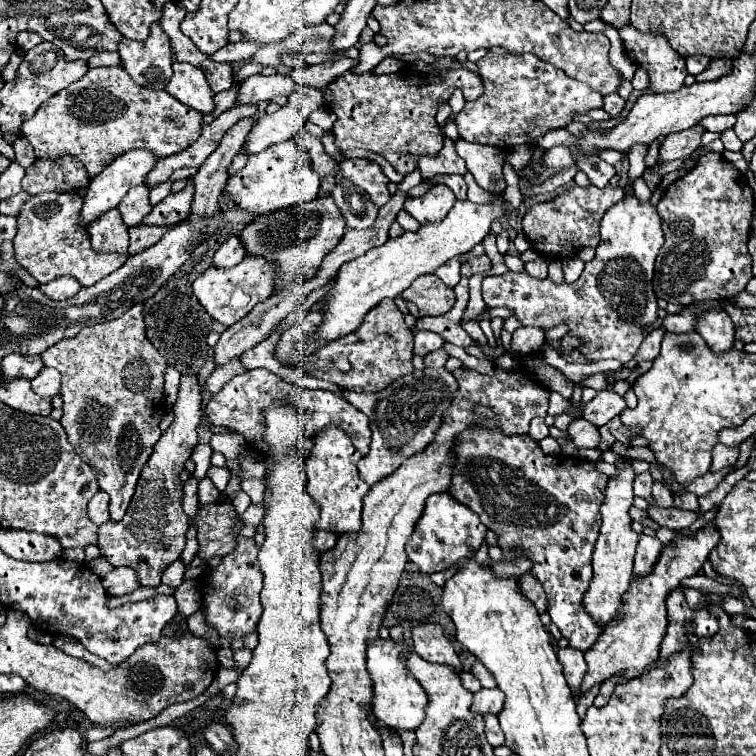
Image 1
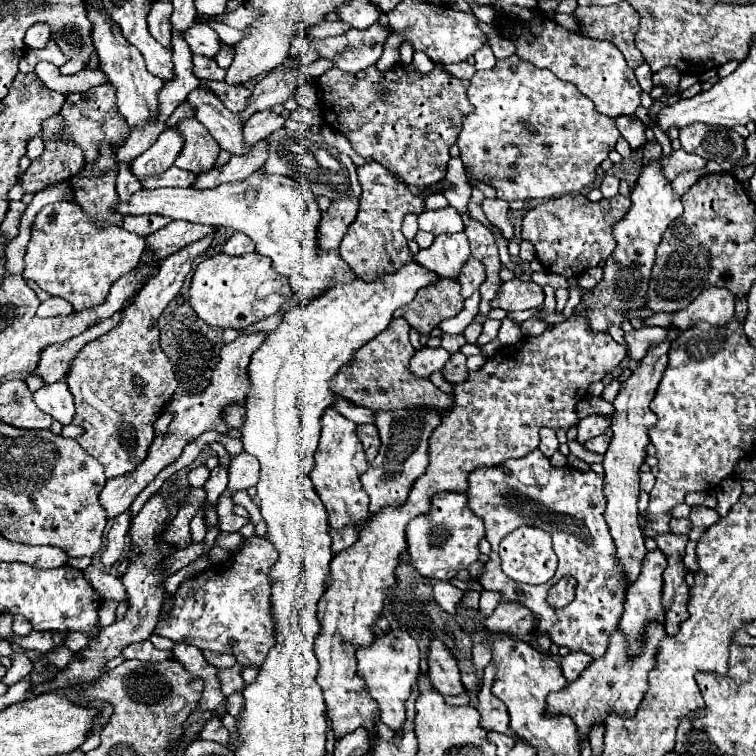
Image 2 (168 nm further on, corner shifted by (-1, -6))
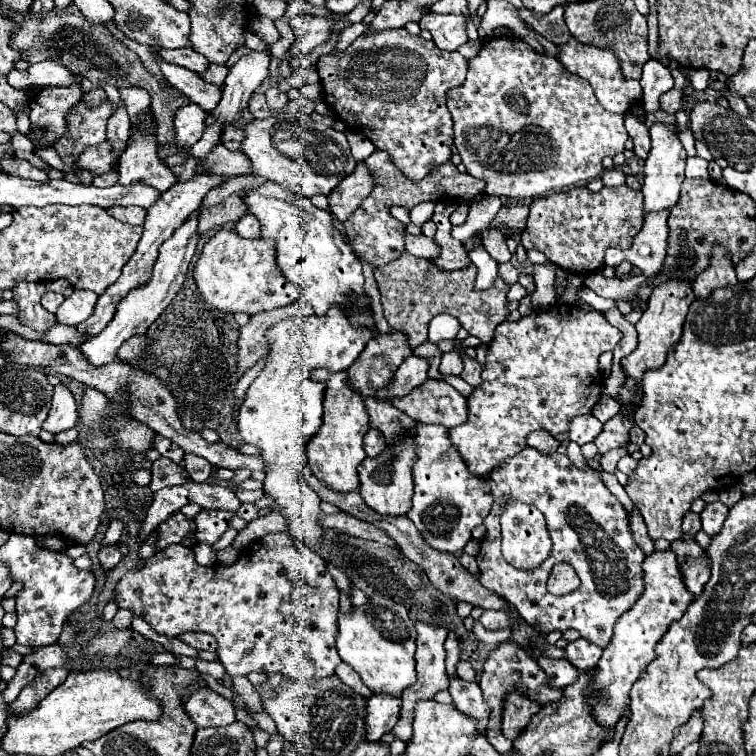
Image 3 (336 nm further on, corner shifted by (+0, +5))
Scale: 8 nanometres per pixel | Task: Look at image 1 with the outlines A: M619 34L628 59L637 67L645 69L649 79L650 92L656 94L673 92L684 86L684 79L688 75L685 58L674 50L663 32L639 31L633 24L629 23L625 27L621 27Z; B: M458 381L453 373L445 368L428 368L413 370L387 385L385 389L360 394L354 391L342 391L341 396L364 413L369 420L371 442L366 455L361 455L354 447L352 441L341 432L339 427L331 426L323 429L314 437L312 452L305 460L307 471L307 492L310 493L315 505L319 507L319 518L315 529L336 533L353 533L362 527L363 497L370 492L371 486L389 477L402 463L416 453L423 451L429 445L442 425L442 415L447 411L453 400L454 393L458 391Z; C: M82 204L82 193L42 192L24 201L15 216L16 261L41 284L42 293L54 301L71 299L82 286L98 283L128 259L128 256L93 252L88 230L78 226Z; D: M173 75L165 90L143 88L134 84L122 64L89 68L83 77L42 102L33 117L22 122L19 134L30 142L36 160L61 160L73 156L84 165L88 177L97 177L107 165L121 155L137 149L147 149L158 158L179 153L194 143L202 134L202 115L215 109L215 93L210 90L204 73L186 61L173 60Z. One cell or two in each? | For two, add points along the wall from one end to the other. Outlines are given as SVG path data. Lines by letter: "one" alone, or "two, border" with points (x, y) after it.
A: one
B: two, border (363, 455), (356, 463), (357, 471), (359, 476), (371, 485)
C: two, border (41, 284), (63, 274), (69, 274), (82, 285)
D: two, border (165, 89), (171, 96), (191, 108), (195, 108), (202, 114)

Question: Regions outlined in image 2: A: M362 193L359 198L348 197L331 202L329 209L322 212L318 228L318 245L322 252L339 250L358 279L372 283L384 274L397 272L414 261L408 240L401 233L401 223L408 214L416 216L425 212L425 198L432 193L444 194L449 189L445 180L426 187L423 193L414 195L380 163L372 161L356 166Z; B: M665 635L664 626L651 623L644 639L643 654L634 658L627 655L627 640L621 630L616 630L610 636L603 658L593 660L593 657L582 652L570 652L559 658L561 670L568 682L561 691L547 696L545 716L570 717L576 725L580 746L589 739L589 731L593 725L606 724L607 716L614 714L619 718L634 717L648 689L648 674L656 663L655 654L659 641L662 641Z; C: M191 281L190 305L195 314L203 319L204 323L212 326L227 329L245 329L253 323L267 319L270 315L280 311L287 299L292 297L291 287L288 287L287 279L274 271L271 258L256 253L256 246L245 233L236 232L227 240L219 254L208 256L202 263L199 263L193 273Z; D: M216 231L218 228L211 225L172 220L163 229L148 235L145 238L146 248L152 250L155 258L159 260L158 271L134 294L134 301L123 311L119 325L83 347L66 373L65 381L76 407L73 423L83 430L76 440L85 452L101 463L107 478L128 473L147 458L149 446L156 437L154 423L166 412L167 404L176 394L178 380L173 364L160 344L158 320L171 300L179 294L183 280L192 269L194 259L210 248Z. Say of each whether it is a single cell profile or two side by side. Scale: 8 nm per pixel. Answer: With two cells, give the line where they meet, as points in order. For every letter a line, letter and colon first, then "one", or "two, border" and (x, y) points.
A: two, border (359, 198), (356, 216), (346, 228), (338, 249)
B: two, border (593, 660), (581, 674), (568, 682)
C: two, border (221, 252), (231, 255), (255, 252)
D: two, border (213, 233), (183, 246), (174, 253), (167, 255), (160, 262)

